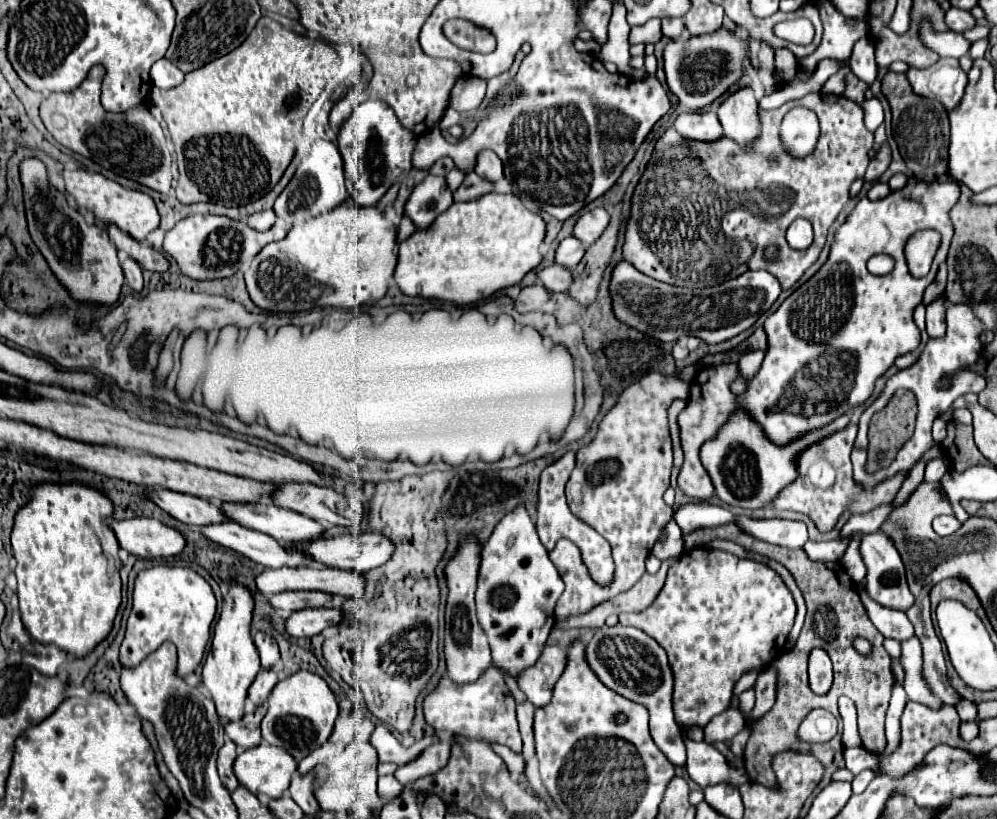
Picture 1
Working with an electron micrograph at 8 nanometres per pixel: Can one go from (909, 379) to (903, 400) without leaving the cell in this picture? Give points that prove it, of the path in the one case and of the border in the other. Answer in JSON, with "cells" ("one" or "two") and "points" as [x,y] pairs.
{"cells":"two","points":[[916,425],[918,402],[913,391],[897,390],[897,393],[890,399],[890,402],[886,403],[886,408],[878,412]]}

